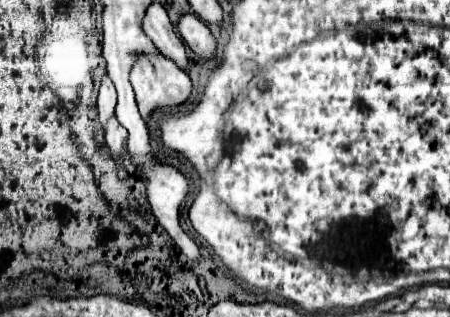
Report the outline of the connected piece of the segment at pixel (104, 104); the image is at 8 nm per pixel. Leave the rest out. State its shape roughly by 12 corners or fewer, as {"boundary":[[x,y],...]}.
{"boundary":[[104,77],[98,95],[100,125],[106,131],[114,117],[116,89]]}

